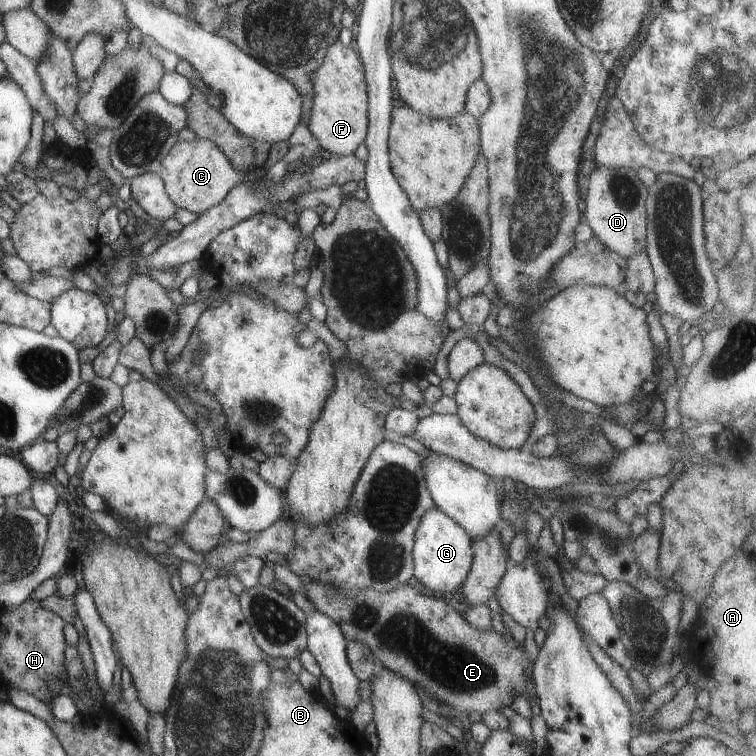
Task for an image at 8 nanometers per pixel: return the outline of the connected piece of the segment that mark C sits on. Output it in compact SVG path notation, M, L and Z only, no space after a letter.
M205 138L176 142L160 163L158 173L170 200L178 208L186 208L197 215L217 205L234 186L242 182L242 174L232 166L223 150Z

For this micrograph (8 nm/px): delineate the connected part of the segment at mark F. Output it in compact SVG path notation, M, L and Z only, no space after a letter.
M338 41L328 46L324 62L312 74L312 94L312 114L307 123L312 136L324 150L329 150L332 156L354 155L358 146L365 142L369 124L365 70L354 45L346 46Z

